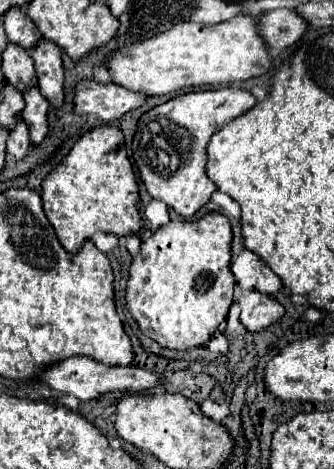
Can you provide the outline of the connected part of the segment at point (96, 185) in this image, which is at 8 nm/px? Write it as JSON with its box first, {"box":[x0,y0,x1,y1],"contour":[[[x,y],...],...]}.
{"box":[41,126,143,252],"contour":[[[97,126],[85,132],[69,154],[45,176],[41,200],[47,220],[67,252],[77,252],[83,240],[99,230],[119,236],[137,232],[143,226],[137,210],[139,186],[123,146],[123,132],[117,126]]]}

